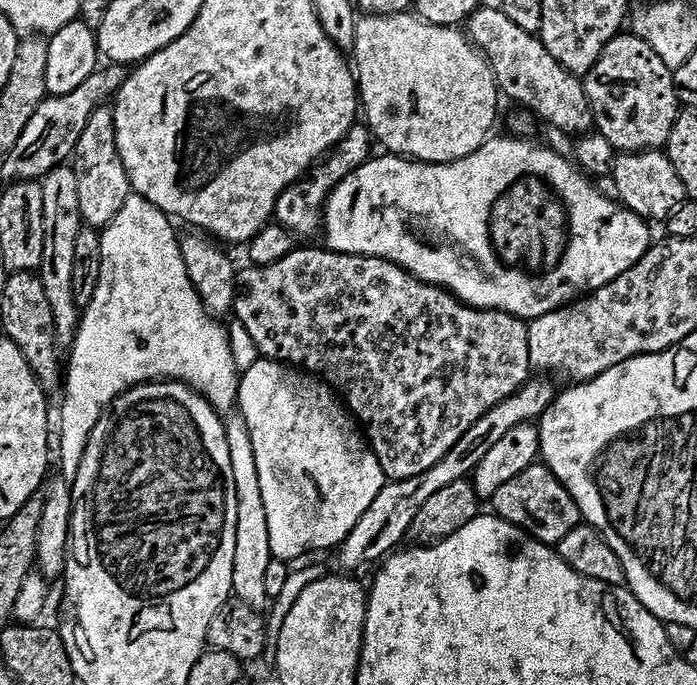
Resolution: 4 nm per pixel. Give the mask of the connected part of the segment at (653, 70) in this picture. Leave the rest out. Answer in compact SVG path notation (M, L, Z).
M628 30L610 38L606 46L602 46L594 66L583 73L595 131L602 133L617 153L663 149L678 111L672 73L673 69L668 68L642 38Z

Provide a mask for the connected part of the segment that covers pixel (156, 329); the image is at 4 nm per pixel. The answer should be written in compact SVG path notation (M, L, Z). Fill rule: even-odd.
M129 194L126 202L122 202L122 210L118 210L100 232L102 270L98 274L98 286L94 286L94 298L90 298L82 310L76 337L70 345L72 357L66 360L66 371L62 376L60 464L68 470L74 470L82 462L88 436L108 405L136 384L161 378L179 380L208 399L217 412L228 414L233 411L238 369L231 354L228 330L200 301L196 287L186 274L178 232L172 229L171 223L168 213L155 208L146 198Z

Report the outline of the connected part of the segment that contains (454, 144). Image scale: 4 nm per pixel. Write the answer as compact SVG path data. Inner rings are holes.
M411 11L390 14L389 16L361 15L356 22L356 40L352 43L351 51L356 52L356 64L354 60L354 75L358 89L358 100L362 105L362 116L366 121L373 137L385 144L389 153L422 160L430 164L445 164L448 160L457 160L482 146L489 139L493 131L492 123L496 120L496 96L498 89L496 80L492 76L492 67L489 66L483 52L472 43L471 39L459 27L438 26L418 18Z

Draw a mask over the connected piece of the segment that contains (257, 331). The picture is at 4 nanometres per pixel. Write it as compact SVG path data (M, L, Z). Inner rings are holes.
M319 246L320 248L300 248L293 247L291 252L287 252L282 258L278 258L269 264L257 264L255 266L241 267L236 274L236 299L234 301L235 319L242 322L242 326L246 326L246 330L250 333L250 338L254 338L254 346L257 353L266 360L279 360L285 364L293 365L301 370L307 370L309 373L315 374L321 380L327 382L334 389L337 396L346 405L353 417L362 425L363 435L368 441L368 445L372 447L372 452L378 458L378 466L382 466L385 477L388 480L401 480L402 478L410 478L422 474L426 470L430 470L430 466L434 466L434 462L438 462L445 454L446 450L450 450L458 442L458 438L462 434L466 434L466 430L470 430L470 426L482 418L482 414L486 414L486 410L490 410L498 402L502 402L506 397L520 389L521 384L530 376L530 365L528 363L528 325L521 320L519 316L510 314L509 312L501 312L499 310L485 310L482 308L473 308L472 305L464 303L464 301L453 296L447 288L440 288L437 284L428 284L424 280L417 278L413 272L407 270L400 264L390 262L386 258L378 258L377 256L359 256L358 254L350 254L349 252L334 252L327 246Z

